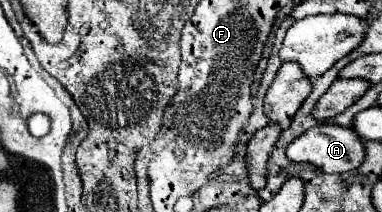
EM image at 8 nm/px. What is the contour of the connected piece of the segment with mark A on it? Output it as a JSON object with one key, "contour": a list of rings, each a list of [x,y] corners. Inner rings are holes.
{"contour":[[[323,122],[323,124],[317,124],[315,128],[309,128],[303,136],[293,140],[291,146],[287,146],[287,158],[293,162],[315,164],[319,170],[327,174],[349,172],[359,168],[359,164],[365,160],[365,144],[353,128]]]}

